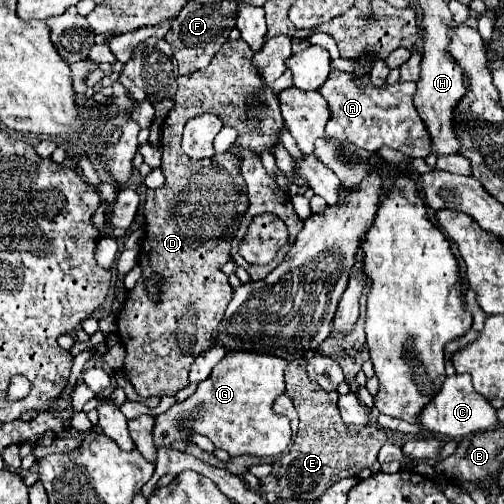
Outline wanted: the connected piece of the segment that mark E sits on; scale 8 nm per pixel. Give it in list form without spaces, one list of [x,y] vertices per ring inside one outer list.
[[[299,357],[285,367],[285,393],[293,399],[299,413],[299,431],[293,445],[275,463],[273,473],[265,477],[263,491],[273,491],[279,499],[301,499],[303,503],[317,501],[333,483],[345,477],[359,477],[363,469],[369,469],[377,461],[377,453],[387,441],[383,429],[373,425],[353,429],[343,423],[339,415],[339,393],[323,391],[317,383],[307,377],[307,357]]]

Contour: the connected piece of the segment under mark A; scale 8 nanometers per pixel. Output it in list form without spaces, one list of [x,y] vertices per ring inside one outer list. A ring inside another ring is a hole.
[[[333,69],[319,93],[325,97],[331,109],[331,119],[325,129],[329,137],[345,139],[347,143],[355,143],[367,151],[379,151],[383,145],[387,145],[407,157],[427,157],[433,153],[433,141],[429,137],[427,125],[413,105],[415,83],[397,81],[393,85],[375,87],[369,73],[359,77]]]

